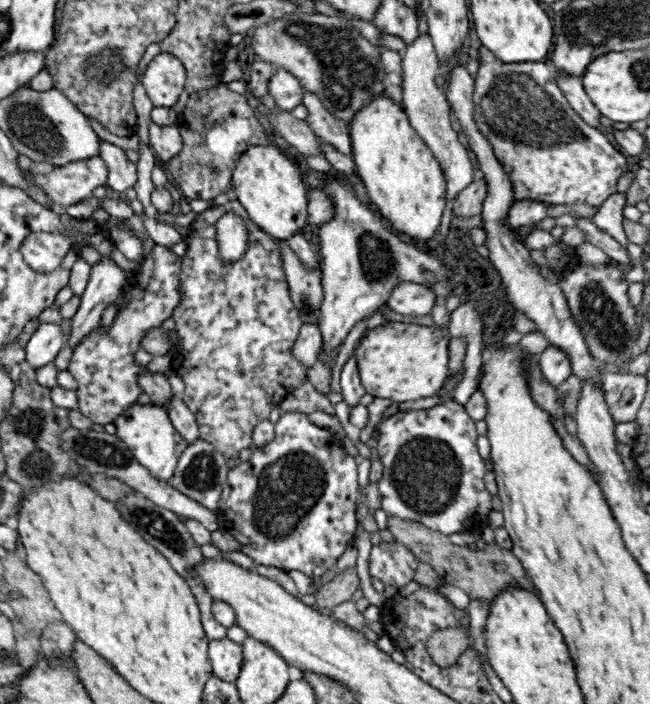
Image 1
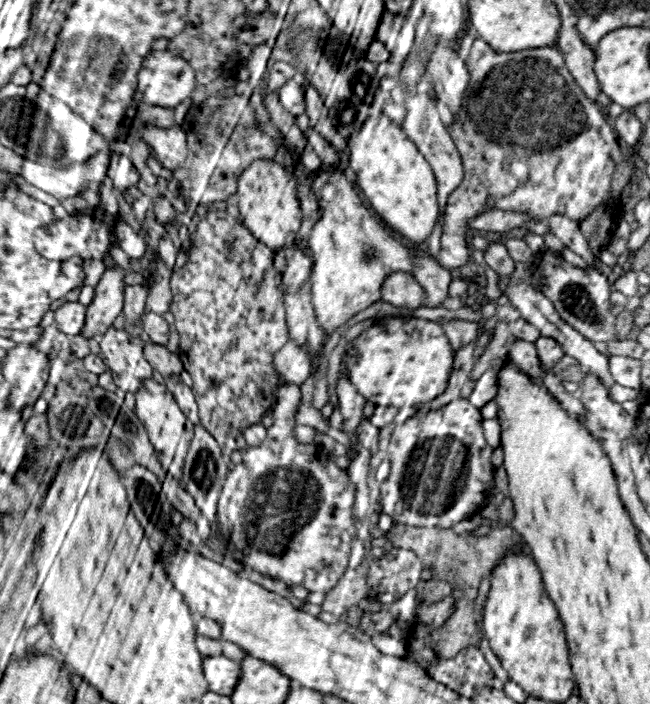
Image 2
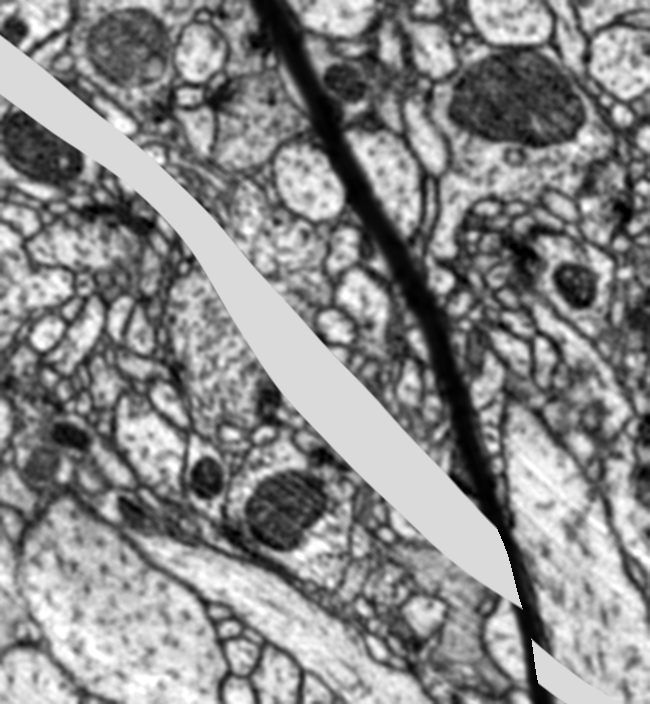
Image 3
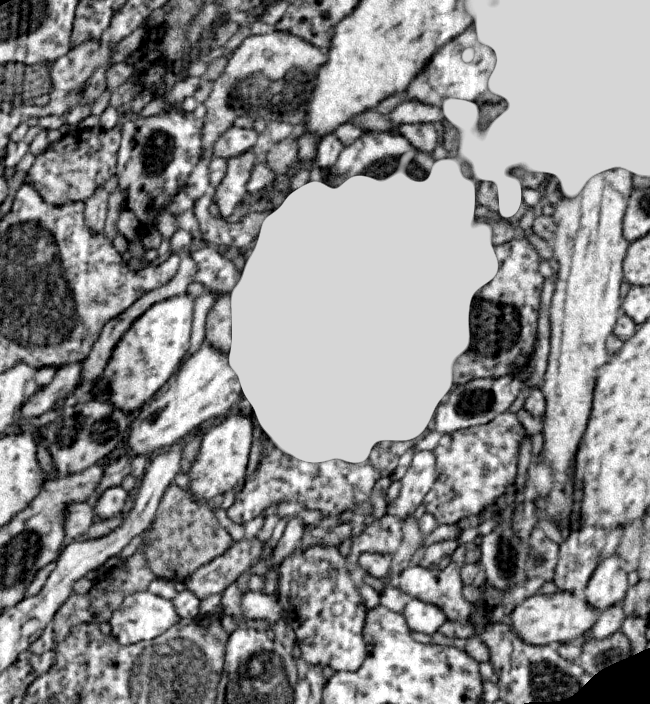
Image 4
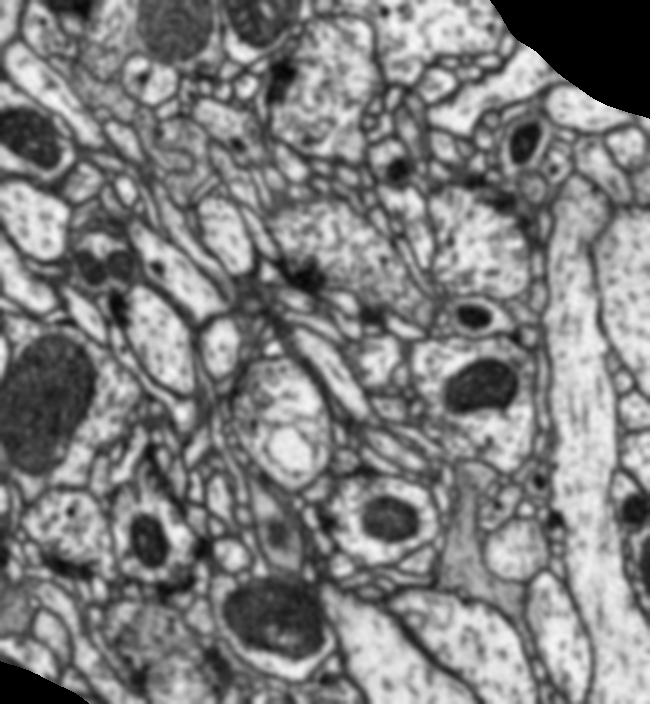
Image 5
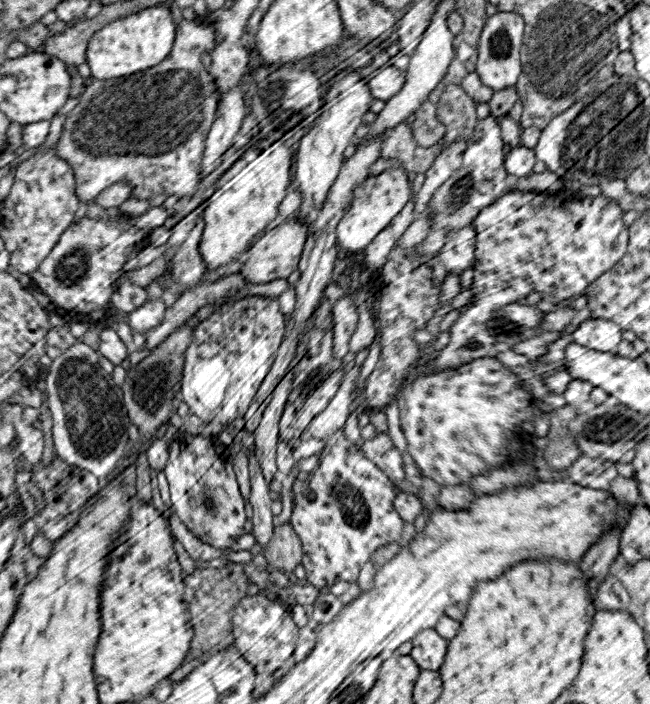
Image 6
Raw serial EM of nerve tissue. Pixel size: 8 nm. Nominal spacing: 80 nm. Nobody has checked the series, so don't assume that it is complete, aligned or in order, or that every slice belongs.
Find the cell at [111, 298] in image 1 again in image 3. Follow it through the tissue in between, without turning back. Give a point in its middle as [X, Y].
[81, 336]

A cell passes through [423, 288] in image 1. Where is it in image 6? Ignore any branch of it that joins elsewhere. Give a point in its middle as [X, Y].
[280, 252]

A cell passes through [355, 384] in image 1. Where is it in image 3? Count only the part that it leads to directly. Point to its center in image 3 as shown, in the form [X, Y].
[408, 390]

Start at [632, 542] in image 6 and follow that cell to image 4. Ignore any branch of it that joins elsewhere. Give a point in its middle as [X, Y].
[606, 589]

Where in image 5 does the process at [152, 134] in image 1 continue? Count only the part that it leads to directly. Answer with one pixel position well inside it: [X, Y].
[239, 130]

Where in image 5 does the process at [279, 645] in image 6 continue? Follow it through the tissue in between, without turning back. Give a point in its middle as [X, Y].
[517, 551]

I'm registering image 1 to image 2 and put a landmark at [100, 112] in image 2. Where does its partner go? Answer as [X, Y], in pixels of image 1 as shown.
[110, 117]

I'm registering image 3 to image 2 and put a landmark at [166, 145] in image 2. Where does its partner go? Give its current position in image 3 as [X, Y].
[195, 121]

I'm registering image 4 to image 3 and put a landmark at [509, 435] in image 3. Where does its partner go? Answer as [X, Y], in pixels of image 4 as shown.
[319, 135]

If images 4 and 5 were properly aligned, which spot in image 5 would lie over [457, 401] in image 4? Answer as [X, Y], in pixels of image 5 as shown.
[455, 315]

